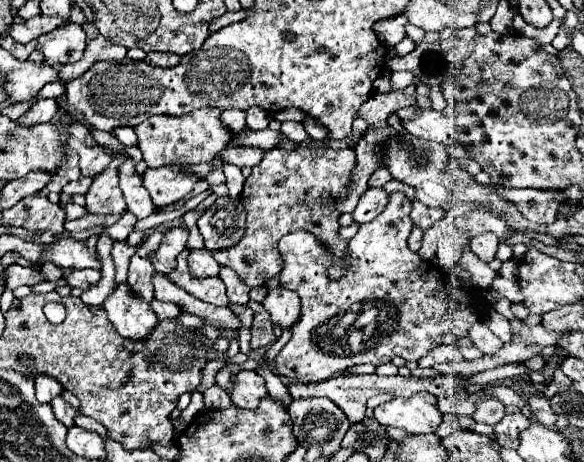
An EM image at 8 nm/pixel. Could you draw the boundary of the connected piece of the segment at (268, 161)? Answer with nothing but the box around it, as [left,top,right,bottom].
[213,149,357,287]

